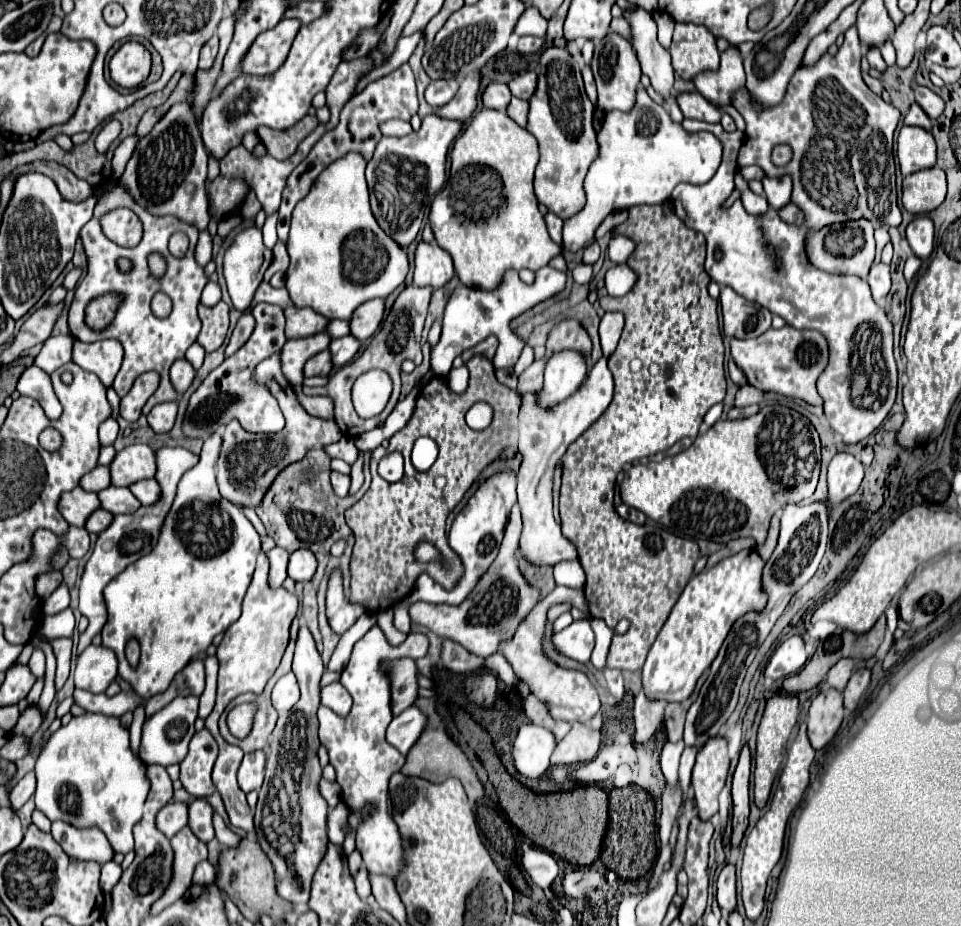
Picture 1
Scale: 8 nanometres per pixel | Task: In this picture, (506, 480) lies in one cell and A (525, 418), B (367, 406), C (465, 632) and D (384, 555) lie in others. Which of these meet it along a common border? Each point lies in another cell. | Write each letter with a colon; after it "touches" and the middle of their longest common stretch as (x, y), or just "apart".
A: touches (516, 487)
B: apart
C: touches (463, 600)
D: touches (453, 586)

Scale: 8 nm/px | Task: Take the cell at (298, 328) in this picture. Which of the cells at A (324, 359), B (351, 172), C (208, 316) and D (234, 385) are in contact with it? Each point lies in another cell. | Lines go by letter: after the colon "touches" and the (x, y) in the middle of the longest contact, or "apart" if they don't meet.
A: apart
B: touches (313, 310)
C: apart
D: touches (284, 325)

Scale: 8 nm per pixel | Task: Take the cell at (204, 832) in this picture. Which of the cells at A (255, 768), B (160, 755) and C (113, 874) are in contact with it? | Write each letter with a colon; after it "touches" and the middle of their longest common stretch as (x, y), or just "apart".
A: apart
B: apart
C: apart

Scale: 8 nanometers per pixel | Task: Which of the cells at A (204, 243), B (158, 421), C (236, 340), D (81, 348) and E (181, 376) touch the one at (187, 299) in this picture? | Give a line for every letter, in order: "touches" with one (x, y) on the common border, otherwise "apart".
A: touches (193, 253)
B: touches (160, 402)
C: apart
D: touches (101, 340)
E: touches (170, 379)

